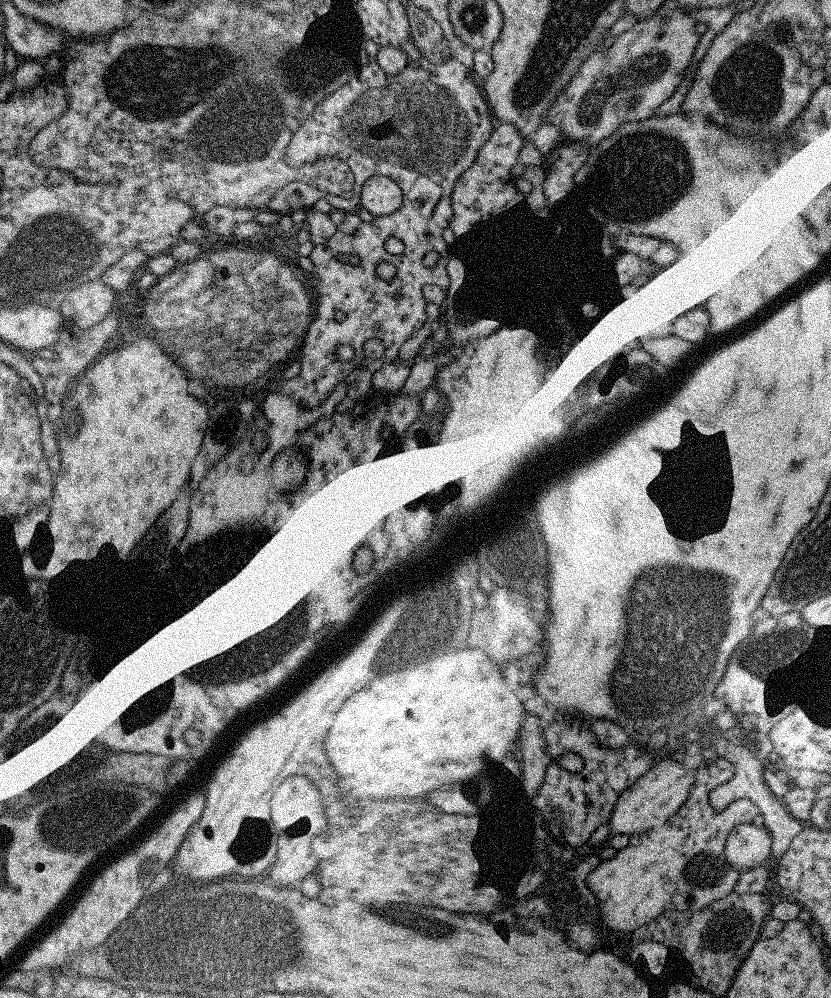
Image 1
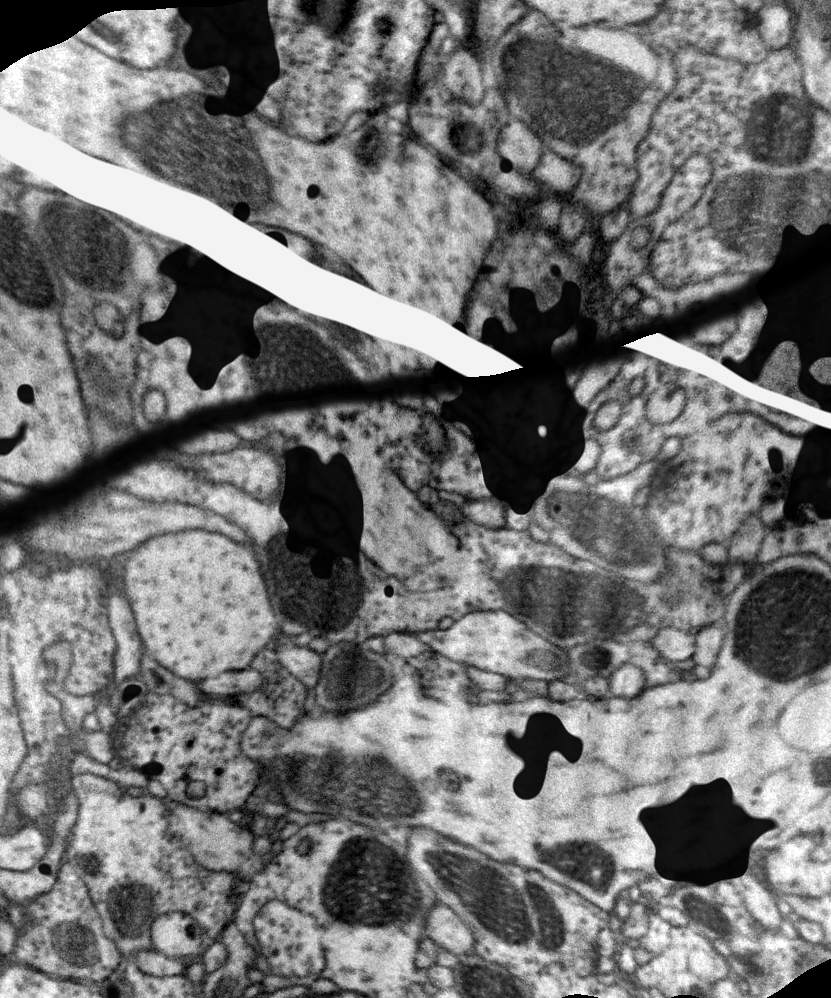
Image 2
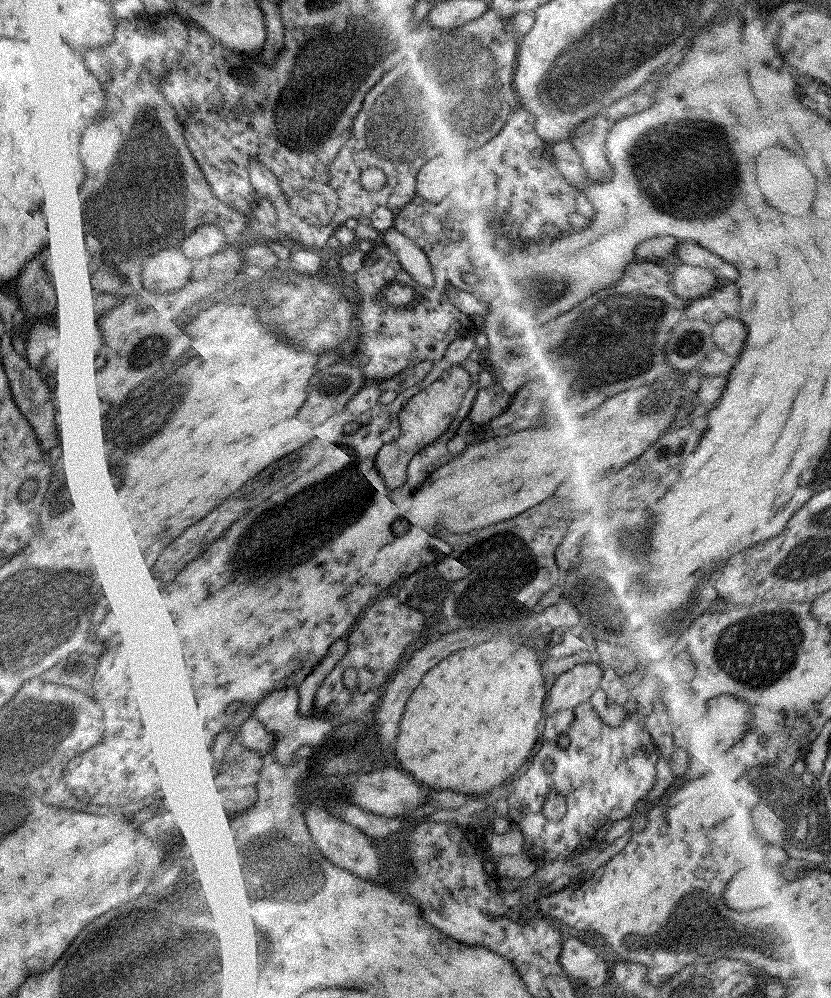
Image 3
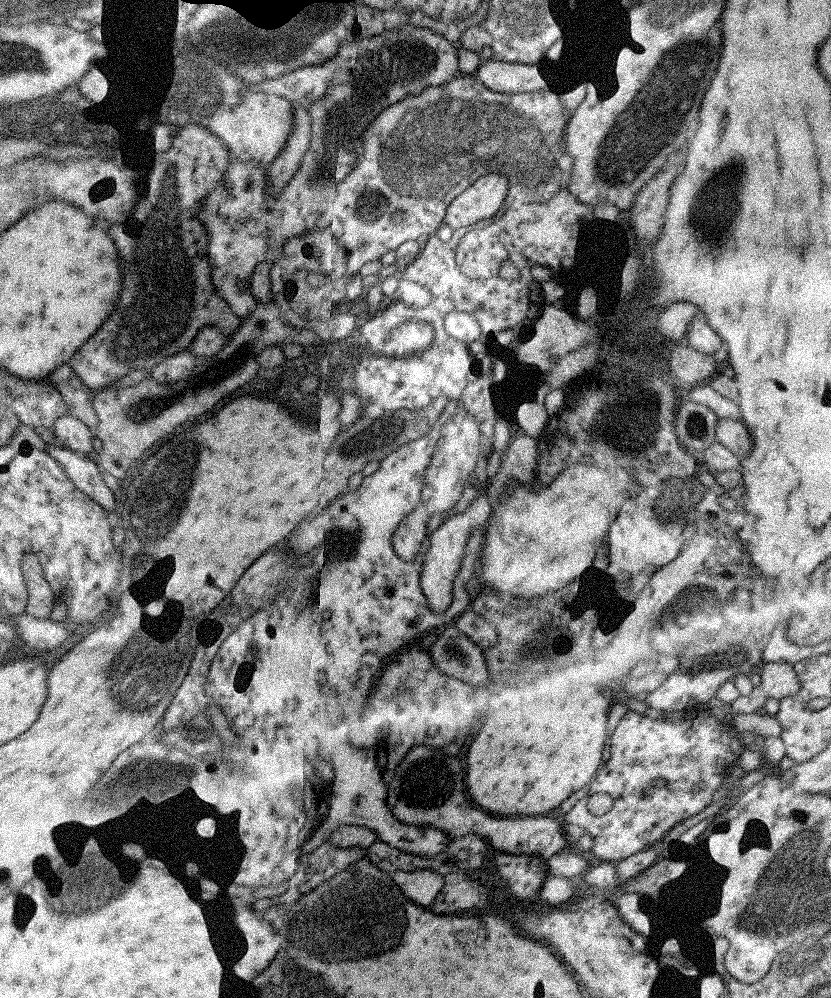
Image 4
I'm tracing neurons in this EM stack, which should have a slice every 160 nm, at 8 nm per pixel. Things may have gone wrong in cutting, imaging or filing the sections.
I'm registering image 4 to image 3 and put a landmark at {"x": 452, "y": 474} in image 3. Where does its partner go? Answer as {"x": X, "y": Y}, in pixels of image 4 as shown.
{"x": 480, "y": 542}

